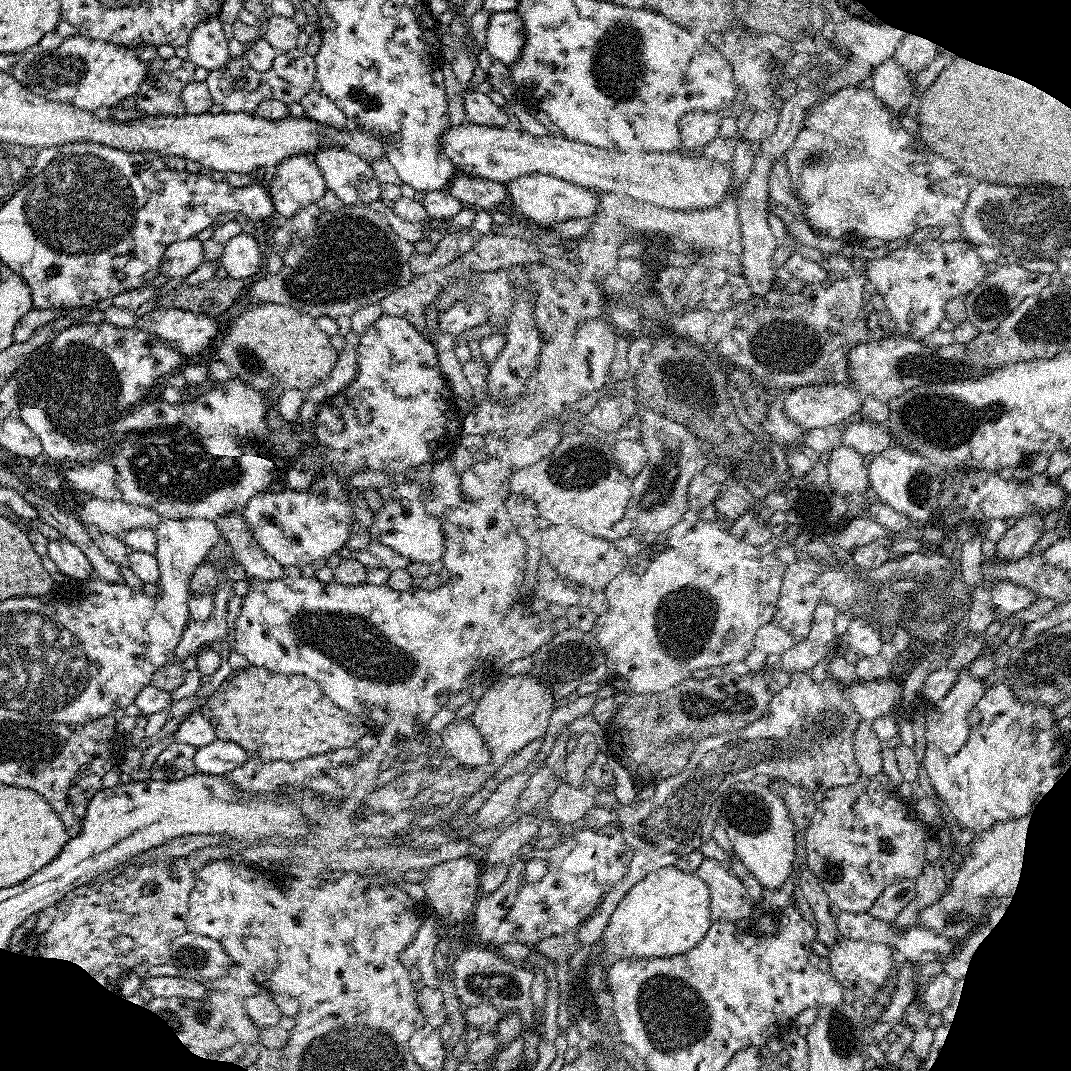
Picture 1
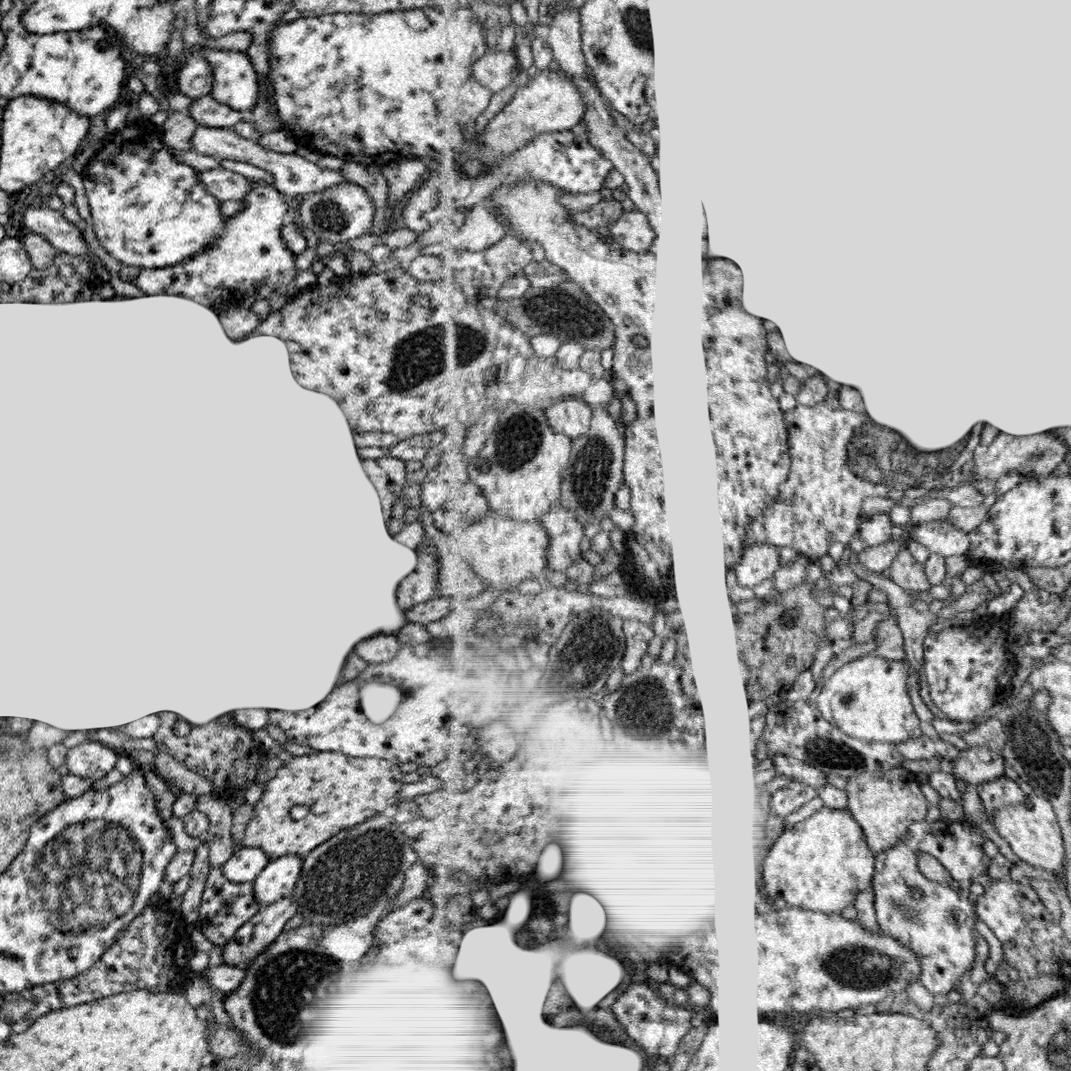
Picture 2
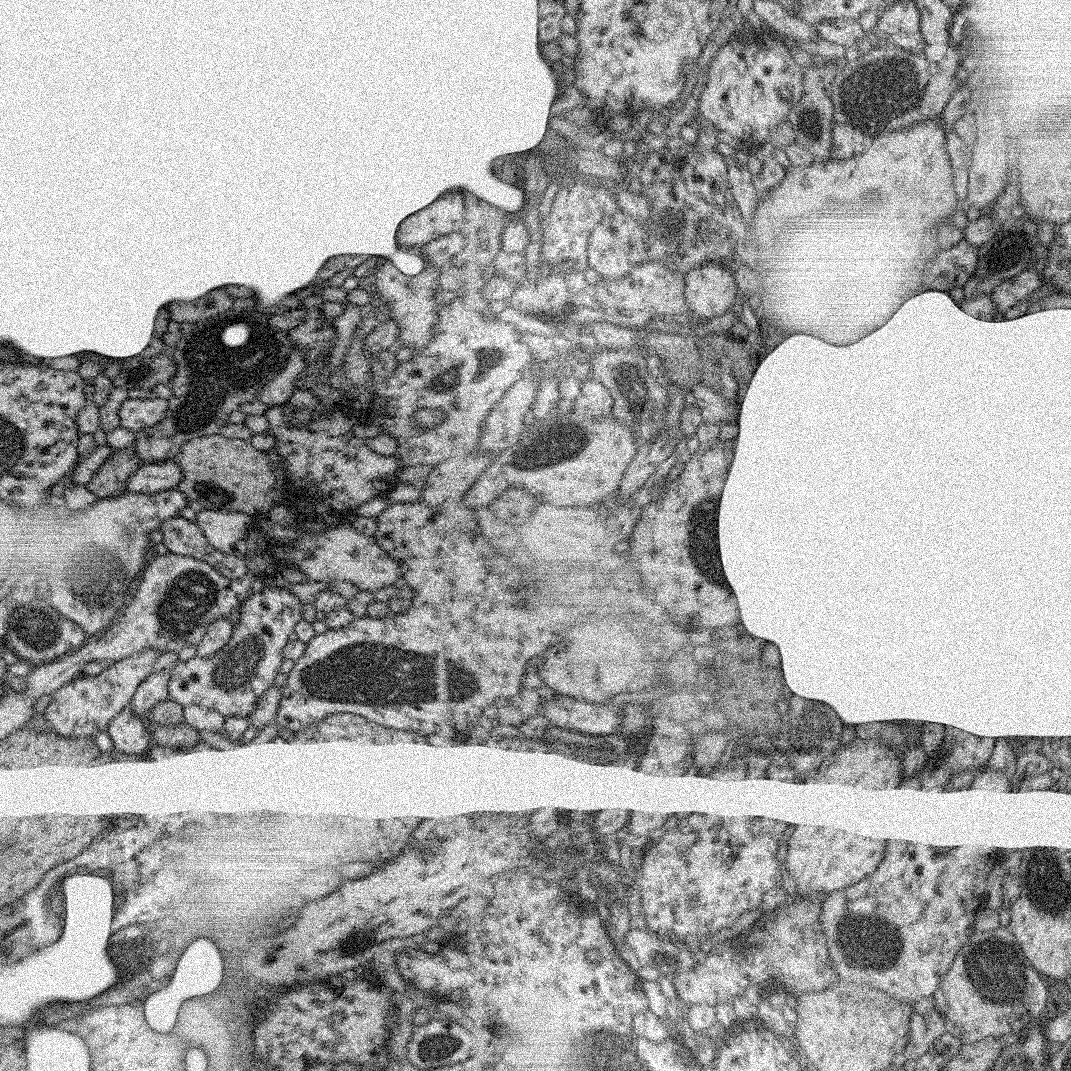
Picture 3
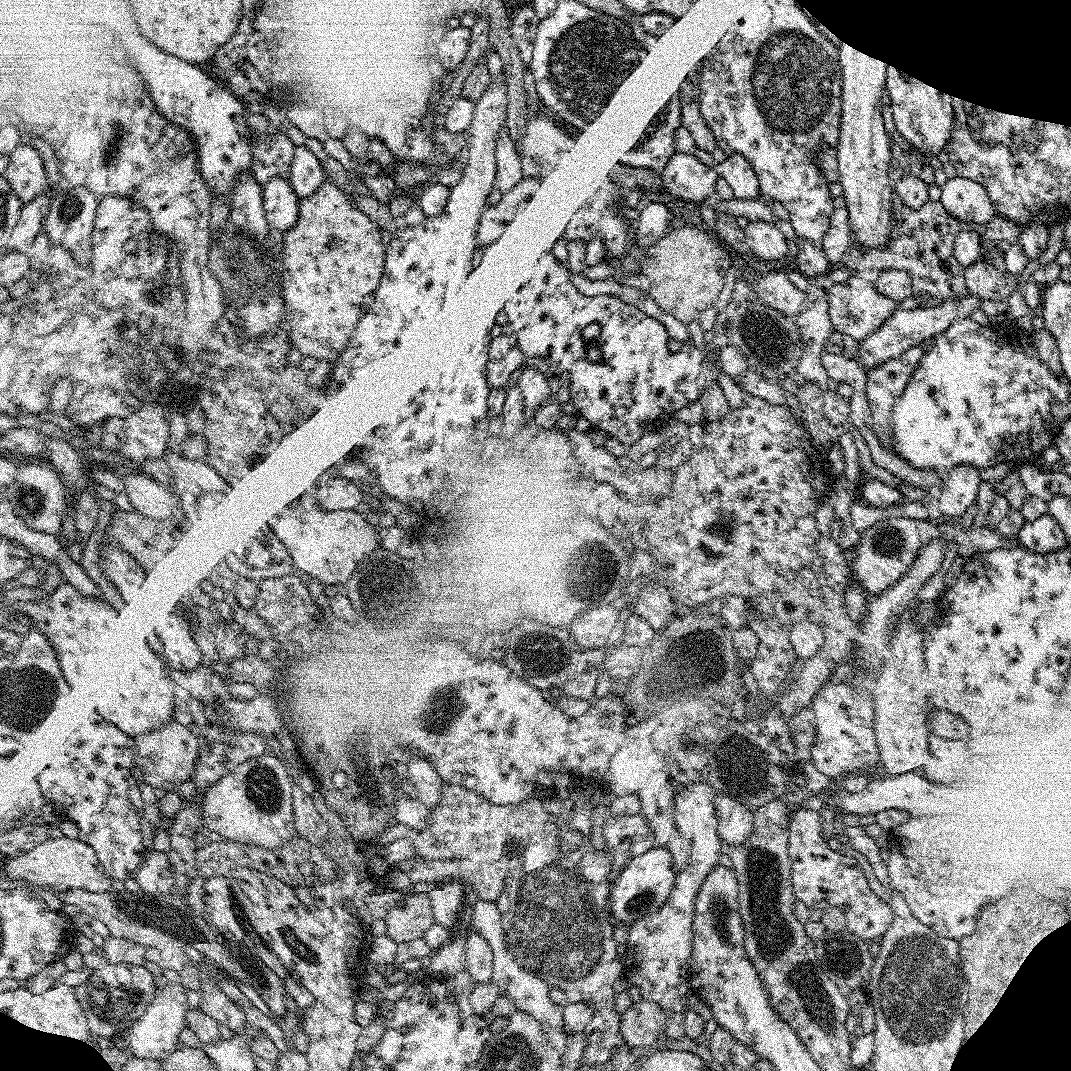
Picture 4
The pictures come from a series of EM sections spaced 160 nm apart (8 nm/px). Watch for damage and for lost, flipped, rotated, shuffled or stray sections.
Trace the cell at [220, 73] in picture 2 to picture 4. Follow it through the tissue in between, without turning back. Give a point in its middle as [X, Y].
[1045, 533]

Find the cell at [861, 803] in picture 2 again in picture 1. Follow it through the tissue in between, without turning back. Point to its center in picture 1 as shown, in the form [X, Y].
[732, 900]

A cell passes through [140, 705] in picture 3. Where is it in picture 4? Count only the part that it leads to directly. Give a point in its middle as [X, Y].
[508, 175]

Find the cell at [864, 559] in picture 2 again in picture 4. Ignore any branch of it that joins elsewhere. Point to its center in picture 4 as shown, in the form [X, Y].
[445, 897]

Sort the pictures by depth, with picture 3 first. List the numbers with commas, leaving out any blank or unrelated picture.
3, 1, 4, 2

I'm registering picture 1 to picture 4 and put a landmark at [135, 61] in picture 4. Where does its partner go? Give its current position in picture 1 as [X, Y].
[50, 890]

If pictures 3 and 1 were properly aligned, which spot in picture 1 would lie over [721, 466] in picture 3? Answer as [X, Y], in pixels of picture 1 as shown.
[721, 566]

